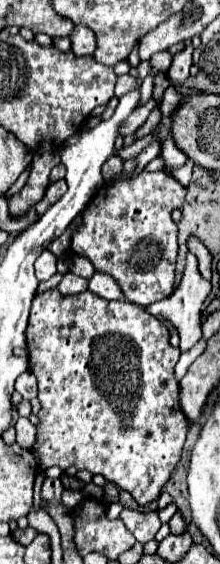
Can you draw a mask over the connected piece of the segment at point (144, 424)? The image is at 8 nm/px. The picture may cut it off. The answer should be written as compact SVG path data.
M58 288L40 292L34 296L32 310L30 310L30 320L28 320L28 330L26 330L26 340L28 340L28 354L30 354L30 372L38 378L38 400L42 404L38 418L38 434L36 434L36 444L32 448L36 462L42 470L50 466L60 466L62 470L74 466L76 470L88 470L92 474L102 474L106 480L116 482L122 490L130 492L134 500L140 506L146 506L152 500L158 500L164 484L168 482L172 470L176 468L184 442L186 442L186 432L188 432L188 420L184 412L180 412L180 398L178 398L178 382L174 378L174 366L180 358L180 348L170 344L170 332L168 328L158 320L152 318L142 306L136 306L132 302L124 300L104 300L96 296L94 292L80 292L72 296L60 294Z

